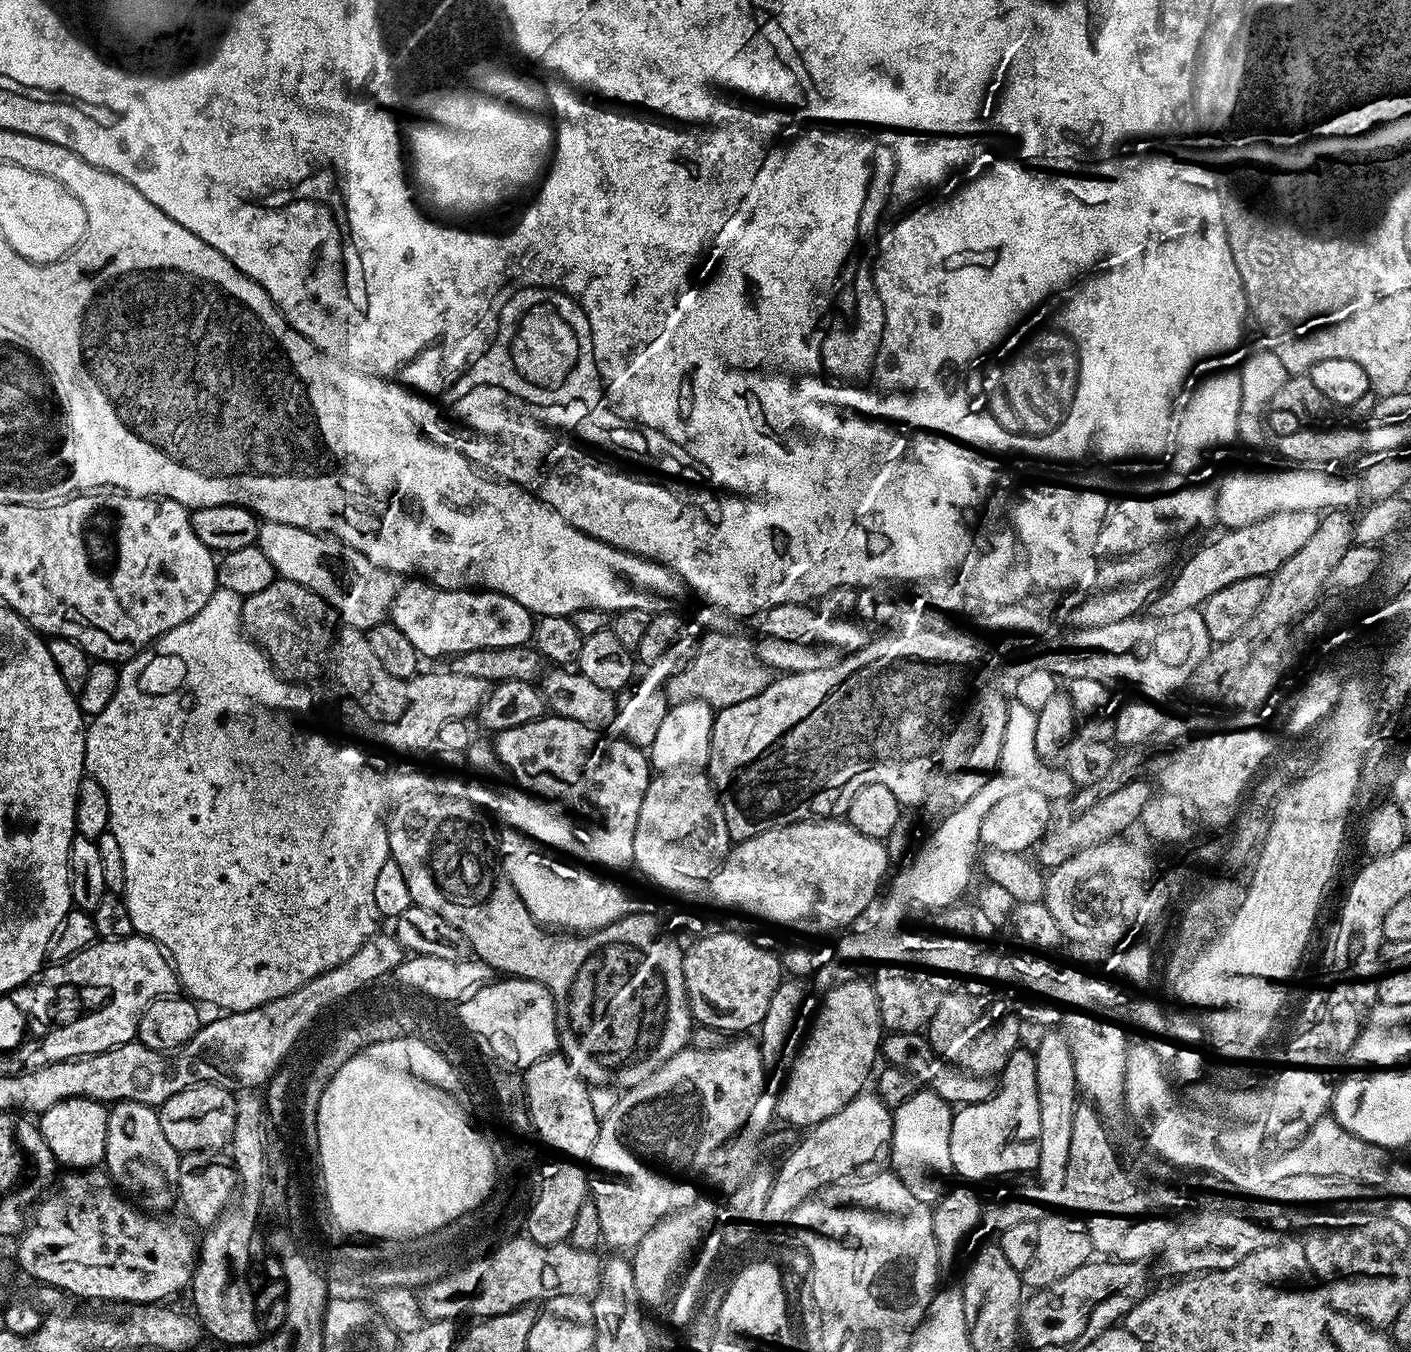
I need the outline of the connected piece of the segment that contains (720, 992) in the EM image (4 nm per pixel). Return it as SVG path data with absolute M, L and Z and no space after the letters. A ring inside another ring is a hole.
M718 930L709 936L699 937L695 939L691 944L693 944L689 949L686 948L683 958L683 981L686 982L687 998L688 998L688 1008L691 1010L692 1019L701 1027L716 1029L725 1034L731 1034L731 1032L740 1032L736 1034L742 1034L744 1030L750 1028L755 1029L763 1023L766 1014L769 1012L770 1002L773 1001L773 996L780 987L783 978L784 971L781 959L778 956L774 956L767 947L757 944L753 939L745 938L743 933L732 930L733 932L723 932L723 930Z

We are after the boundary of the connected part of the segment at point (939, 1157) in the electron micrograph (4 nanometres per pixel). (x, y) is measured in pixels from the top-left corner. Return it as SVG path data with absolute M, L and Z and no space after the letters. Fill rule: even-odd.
M917 1090L895 1105L892 1113L892 1151L890 1164L897 1176L911 1188L914 1198L932 1206L940 1199L940 1176L953 1171L950 1158L950 1134L954 1108L949 1101L927 1090Z

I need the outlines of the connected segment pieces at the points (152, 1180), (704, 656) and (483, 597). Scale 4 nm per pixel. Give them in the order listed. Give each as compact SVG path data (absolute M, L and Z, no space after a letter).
M122 1100L108 1108L106 1154L103 1167L132 1200L152 1212L164 1212L178 1200L176 1177L180 1175L181 1153L170 1146L162 1130L159 1111L151 1104Z
M708 632L699 637L694 658L678 674L663 681L669 705L702 700L714 710L746 702L754 694L762 694L774 679L774 672L764 664L757 652L757 645L744 636L732 632Z
M412 578L401 583L390 613L390 622L414 642L421 657L448 656L474 650L490 650L491 648L522 648L533 639L534 616L514 598L501 592L487 590L461 590L455 592L449 588L438 588L420 578Z

